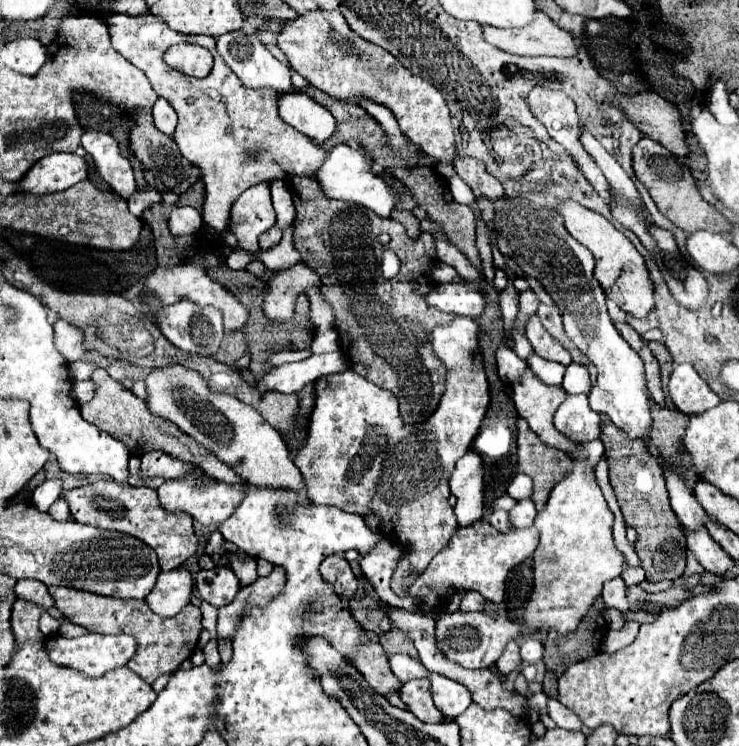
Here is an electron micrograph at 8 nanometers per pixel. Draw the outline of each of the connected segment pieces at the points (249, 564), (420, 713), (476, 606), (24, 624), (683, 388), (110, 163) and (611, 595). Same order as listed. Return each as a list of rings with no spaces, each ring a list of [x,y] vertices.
[[[231,551],[231,563],[233,563],[233,571],[239,575],[241,587],[251,585],[259,577],[255,569],[255,559],[245,555],[243,551]]]
[[[423,679],[417,681],[407,681],[405,687],[399,693],[401,701],[407,705],[407,709],[417,715],[421,721],[427,723],[443,723],[441,711],[435,707],[429,691],[429,683]]]
[[[467,591],[465,597],[461,599],[463,611],[483,611],[483,607],[485,607],[485,597],[479,595],[477,591]]]
[[[23,599],[15,601],[11,611],[11,625],[15,631],[17,643],[43,637],[43,633],[39,631],[39,615],[41,615],[41,607],[37,607],[35,603],[27,603]]]
[[[679,363],[673,367],[669,395],[677,409],[687,415],[699,415],[721,403],[721,397],[699,377],[691,363]]]
[[[85,131],[81,139],[87,155],[93,157],[97,173],[125,199],[137,189],[131,163],[119,155],[119,145],[113,137],[99,131]]]
[[[617,577],[613,581],[607,581],[605,589],[603,589],[605,605],[621,609],[621,611],[627,611],[629,609],[629,601],[625,597],[625,591],[627,591],[627,585],[625,585],[625,581],[621,577]]]

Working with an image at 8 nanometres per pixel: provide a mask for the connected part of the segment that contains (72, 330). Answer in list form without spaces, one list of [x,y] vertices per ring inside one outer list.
[[[57,319],[53,323],[53,329],[55,329],[55,347],[69,363],[85,357],[87,349],[83,345],[83,331],[79,331],[79,327],[67,323],[65,319]]]

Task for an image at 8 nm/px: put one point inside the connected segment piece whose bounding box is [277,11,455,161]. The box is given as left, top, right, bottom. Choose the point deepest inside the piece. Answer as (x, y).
(321, 46)

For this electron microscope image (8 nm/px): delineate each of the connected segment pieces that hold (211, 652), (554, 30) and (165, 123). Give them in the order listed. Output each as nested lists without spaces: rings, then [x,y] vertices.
[[[211,639],[203,648],[205,663],[215,668],[221,662],[216,639]]]
[[[537,11],[533,23],[523,29],[483,27],[483,37],[491,45],[515,55],[573,57],[577,53],[573,35],[543,15],[543,11]]]
[[[159,99],[153,107],[153,119],[155,119],[155,125],[159,131],[167,133],[167,135],[173,135],[175,131],[175,125],[177,125],[177,115],[175,115],[175,109],[169,105],[169,101],[165,99]]]

